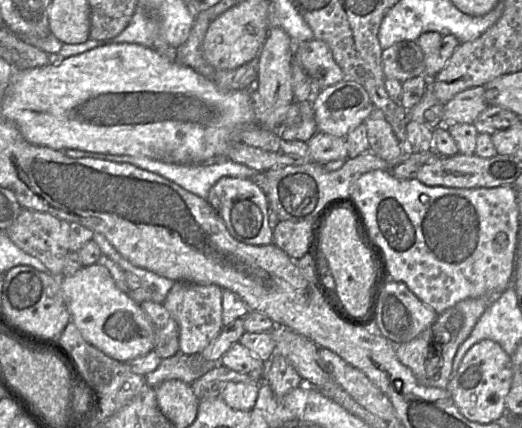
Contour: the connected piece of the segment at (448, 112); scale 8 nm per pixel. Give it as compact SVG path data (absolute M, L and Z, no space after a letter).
M484 86L467 88L444 104L441 125L447 127L453 123L471 124L487 106Z

